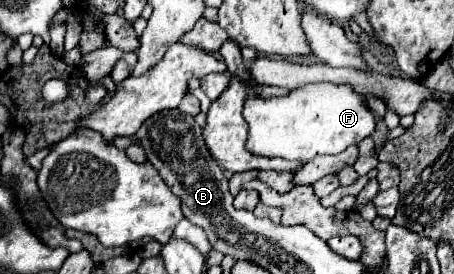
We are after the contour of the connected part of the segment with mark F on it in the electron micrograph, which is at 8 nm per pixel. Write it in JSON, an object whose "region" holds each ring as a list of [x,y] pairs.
{"region":[[[308,84],[278,98],[248,94],[242,116],[248,122],[248,152],[266,158],[296,160],[300,164],[306,164],[318,154],[340,154],[350,144],[358,144],[370,136],[376,126],[364,100],[350,86],[334,84]]]}

